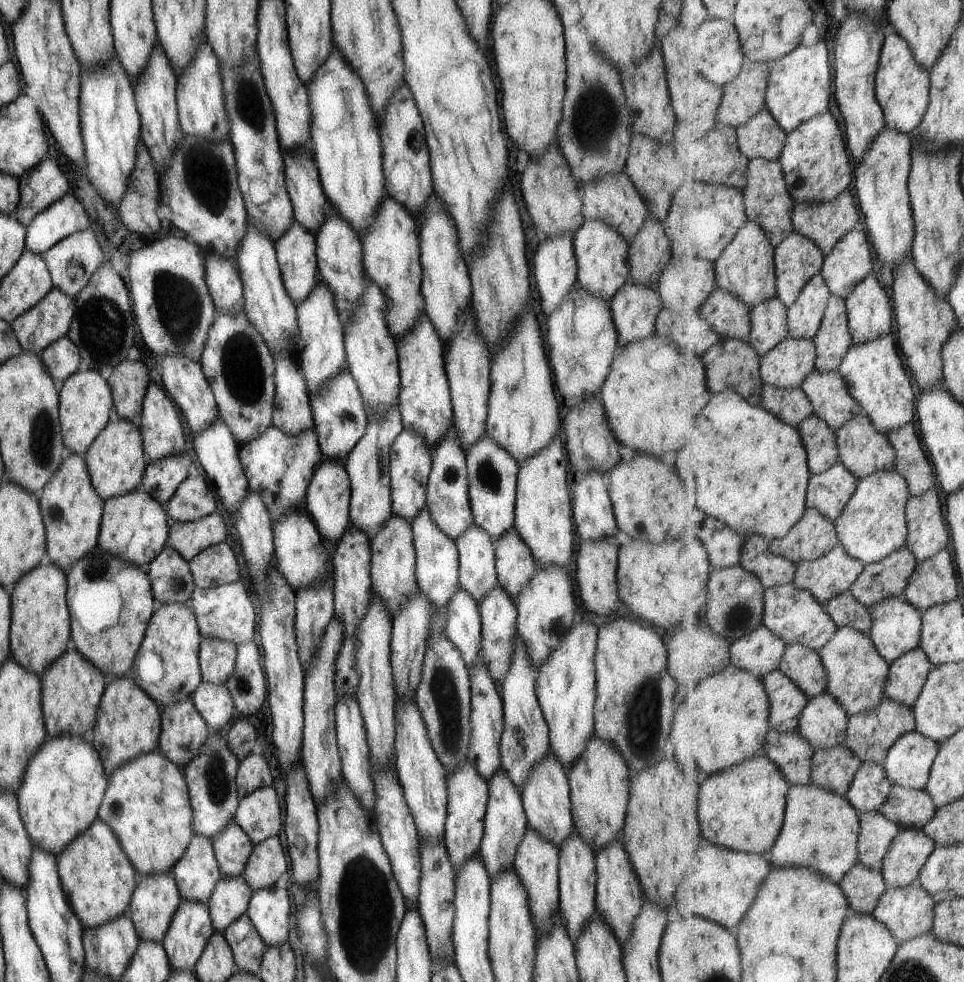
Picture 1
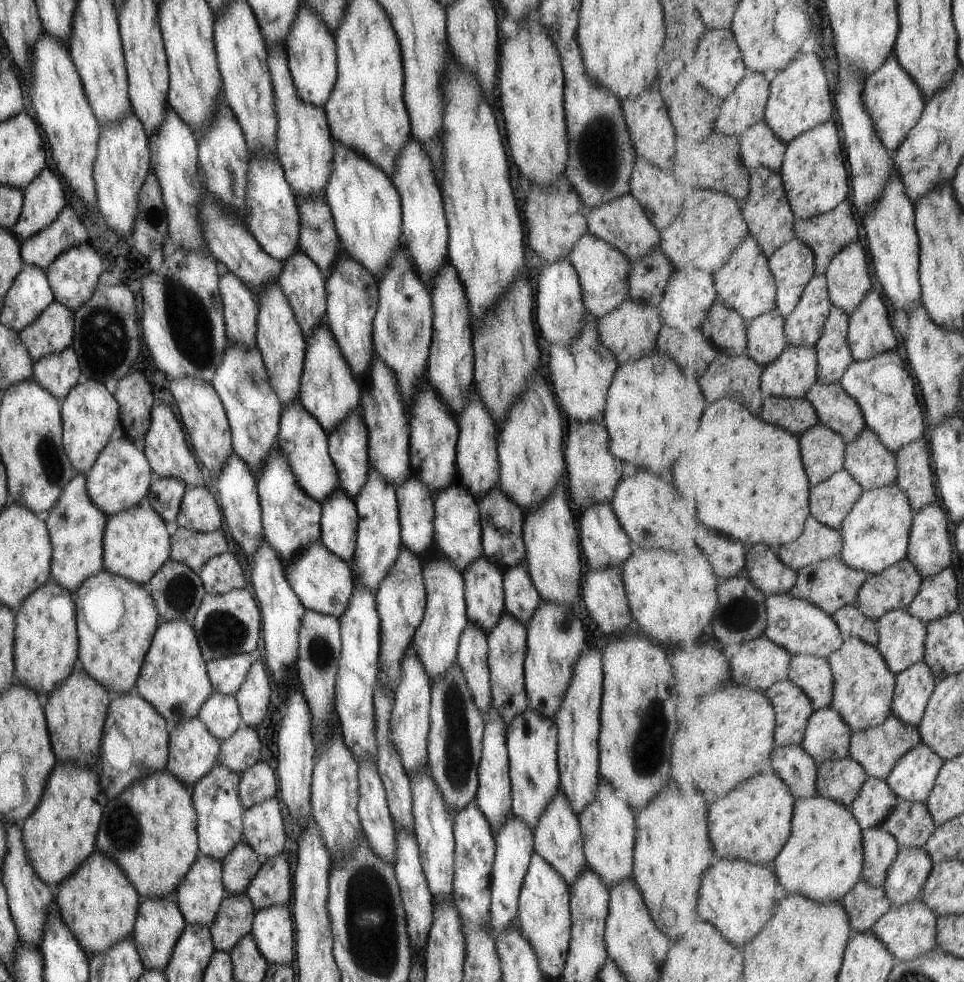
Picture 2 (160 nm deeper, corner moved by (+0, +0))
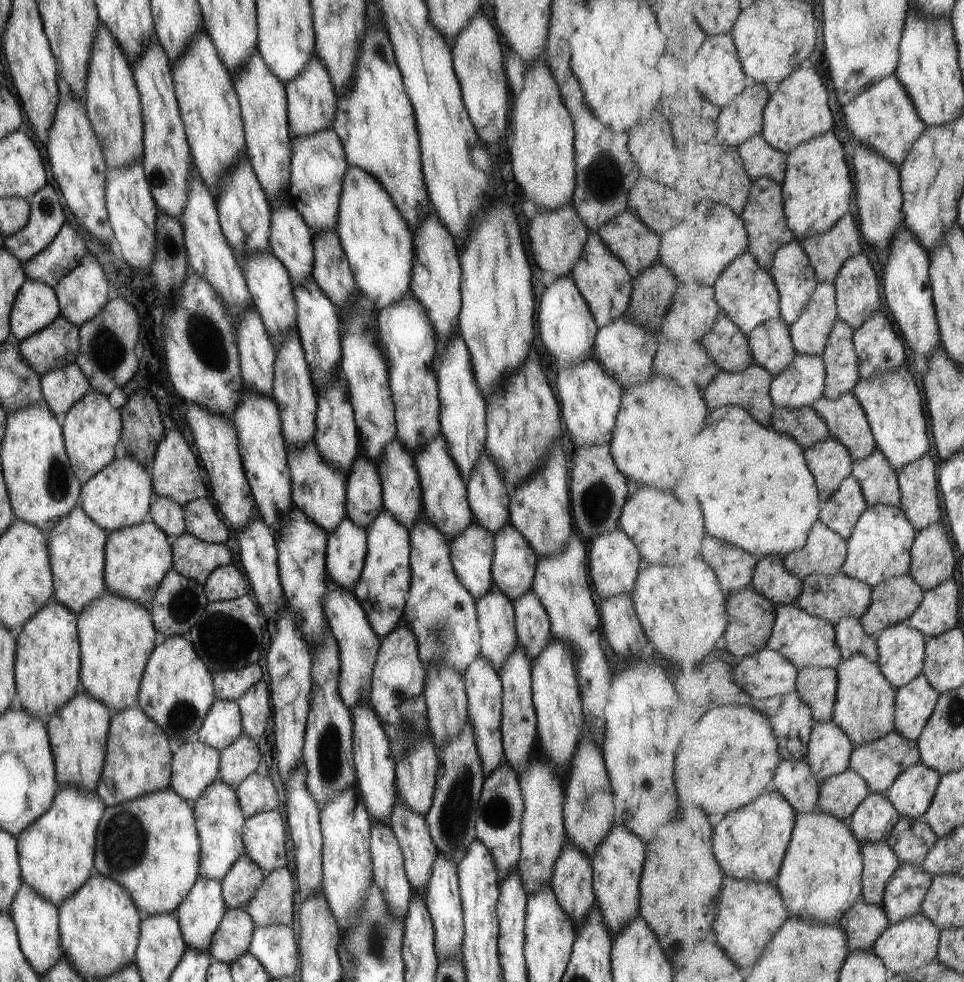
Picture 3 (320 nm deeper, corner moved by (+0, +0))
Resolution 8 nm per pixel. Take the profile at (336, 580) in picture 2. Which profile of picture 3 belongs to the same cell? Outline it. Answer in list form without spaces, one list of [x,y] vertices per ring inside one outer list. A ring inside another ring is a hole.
[[[327,574],[325,578],[327,592],[322,600],[322,609],[328,622],[329,632],[335,637],[339,649],[337,692],[343,704],[350,709],[369,696],[371,673],[380,638],[369,626],[367,617],[352,591],[333,583]]]

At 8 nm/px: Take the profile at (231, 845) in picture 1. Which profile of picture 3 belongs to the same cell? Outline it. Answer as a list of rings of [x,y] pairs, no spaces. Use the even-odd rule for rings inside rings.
[[[246,854],[239,856],[220,880],[225,908],[244,910],[246,904],[255,896],[264,877],[265,874],[259,866]]]

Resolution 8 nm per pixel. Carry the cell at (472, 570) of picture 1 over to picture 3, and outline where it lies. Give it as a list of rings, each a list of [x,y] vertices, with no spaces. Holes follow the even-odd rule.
[[[493,584],[486,595],[475,600],[479,654],[497,672],[518,644],[512,602]]]

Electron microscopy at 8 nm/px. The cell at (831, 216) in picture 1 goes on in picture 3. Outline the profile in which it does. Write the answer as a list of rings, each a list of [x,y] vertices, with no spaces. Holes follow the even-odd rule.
[[[848,213],[825,235],[799,241],[810,256],[819,283],[835,285],[846,263],[863,253],[855,219]]]

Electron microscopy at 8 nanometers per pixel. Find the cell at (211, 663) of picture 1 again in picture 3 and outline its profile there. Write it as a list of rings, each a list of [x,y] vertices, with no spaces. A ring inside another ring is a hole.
[[[251,663],[240,669],[227,669],[212,674],[214,695],[217,699],[236,701],[250,686],[263,678],[262,663]]]

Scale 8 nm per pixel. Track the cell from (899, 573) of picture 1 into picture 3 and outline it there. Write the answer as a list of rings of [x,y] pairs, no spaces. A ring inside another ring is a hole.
[[[910,574],[886,580],[872,590],[870,610],[861,620],[865,632],[878,640],[886,628],[907,622],[925,598],[926,592]]]

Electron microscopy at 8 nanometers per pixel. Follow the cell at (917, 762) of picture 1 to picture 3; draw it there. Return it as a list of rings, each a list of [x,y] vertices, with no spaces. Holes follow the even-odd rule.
[[[921,762],[914,767],[909,767],[903,774],[899,775],[886,797],[895,805],[901,817],[921,820],[930,810],[931,803],[934,802],[941,778],[942,776],[935,769]]]

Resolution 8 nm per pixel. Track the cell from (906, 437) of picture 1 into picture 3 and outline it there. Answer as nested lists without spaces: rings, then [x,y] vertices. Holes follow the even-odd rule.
[[[925,455],[899,472],[902,511],[918,532],[941,521],[937,464]]]

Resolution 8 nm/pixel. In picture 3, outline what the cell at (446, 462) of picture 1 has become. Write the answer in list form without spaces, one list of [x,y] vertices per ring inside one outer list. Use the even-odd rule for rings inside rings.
[[[473,522],[451,541],[447,539],[447,544],[450,563],[459,584],[462,584],[474,599],[486,595],[492,587],[492,534]]]

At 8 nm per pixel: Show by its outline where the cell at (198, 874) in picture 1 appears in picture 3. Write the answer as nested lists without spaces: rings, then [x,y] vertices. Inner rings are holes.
[[[197,877],[185,898],[175,910],[180,935],[187,949],[200,953],[207,953],[210,949],[211,937],[224,915],[224,902],[221,885],[218,880]]]

